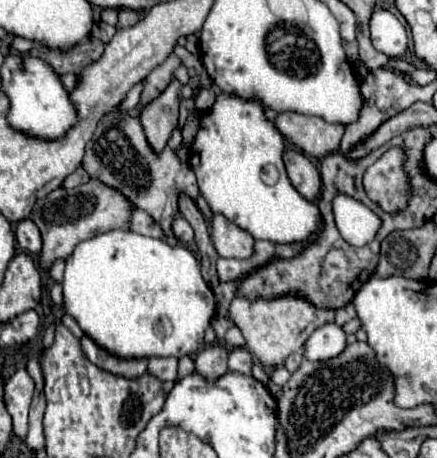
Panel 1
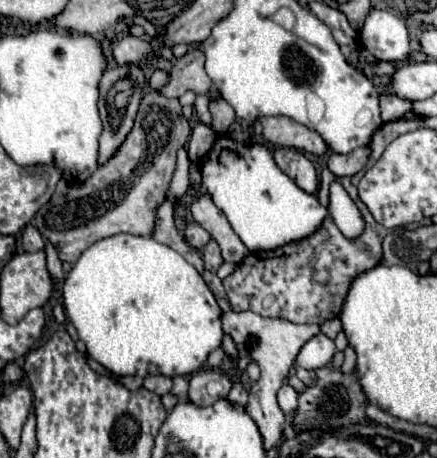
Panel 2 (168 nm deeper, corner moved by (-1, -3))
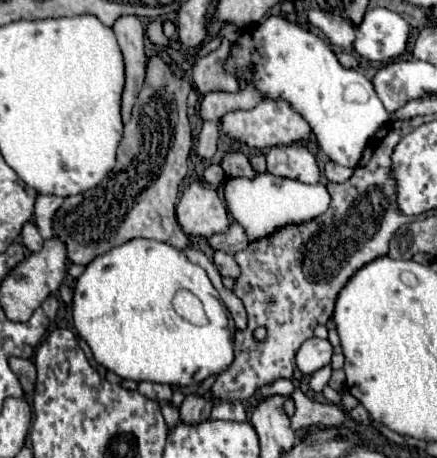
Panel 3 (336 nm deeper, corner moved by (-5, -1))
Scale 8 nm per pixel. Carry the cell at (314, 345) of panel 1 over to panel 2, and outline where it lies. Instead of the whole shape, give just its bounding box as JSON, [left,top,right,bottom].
[295,334,337,370]

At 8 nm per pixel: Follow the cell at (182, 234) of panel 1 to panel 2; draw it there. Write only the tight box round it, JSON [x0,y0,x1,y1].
[185,222,211,250]

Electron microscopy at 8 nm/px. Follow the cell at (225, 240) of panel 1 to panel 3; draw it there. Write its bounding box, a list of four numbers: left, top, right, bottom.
[175,182,229,238]

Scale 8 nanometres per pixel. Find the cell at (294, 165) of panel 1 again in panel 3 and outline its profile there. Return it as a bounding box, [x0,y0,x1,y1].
[265,144,321,184]

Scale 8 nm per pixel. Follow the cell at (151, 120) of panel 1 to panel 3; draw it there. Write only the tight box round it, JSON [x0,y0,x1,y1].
[53,54,191,266]

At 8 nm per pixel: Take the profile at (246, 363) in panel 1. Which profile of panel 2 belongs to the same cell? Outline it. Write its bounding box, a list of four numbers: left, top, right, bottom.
[227,382,249,406]

